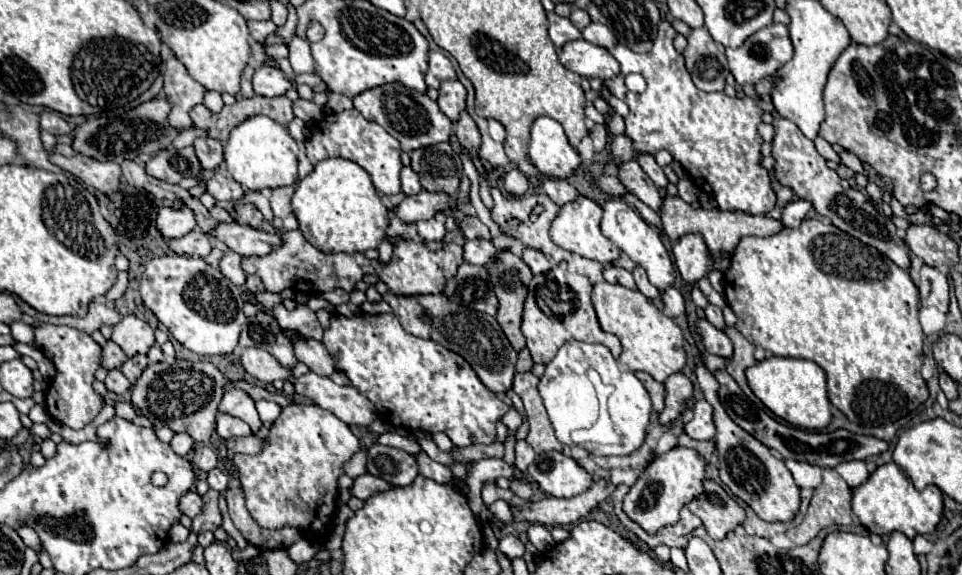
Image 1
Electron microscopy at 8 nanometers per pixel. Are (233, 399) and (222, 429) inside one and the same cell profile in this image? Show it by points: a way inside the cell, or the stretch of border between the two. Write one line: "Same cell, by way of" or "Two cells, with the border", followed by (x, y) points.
Two cells, with the border (219, 413), (227, 412), (236, 418), (241, 418), (250, 425), (253, 433)

